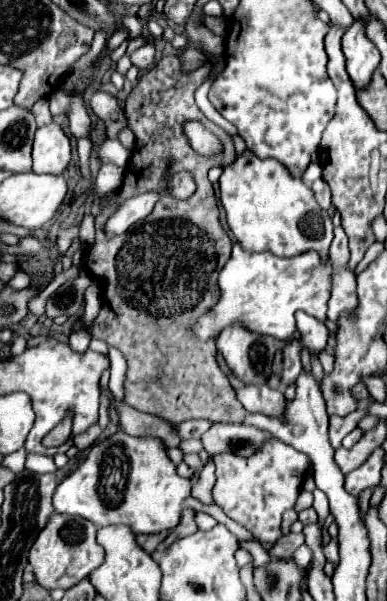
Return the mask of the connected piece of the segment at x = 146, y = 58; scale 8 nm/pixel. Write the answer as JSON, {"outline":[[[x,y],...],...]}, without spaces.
{"outline":[[[145,44],[145,46],[137,48],[135,52],[131,52],[129,58],[131,58],[133,66],[137,66],[139,70],[145,70],[145,68],[149,68],[149,66],[153,64],[153,60],[155,60],[155,48],[153,48],[153,44]]]}

